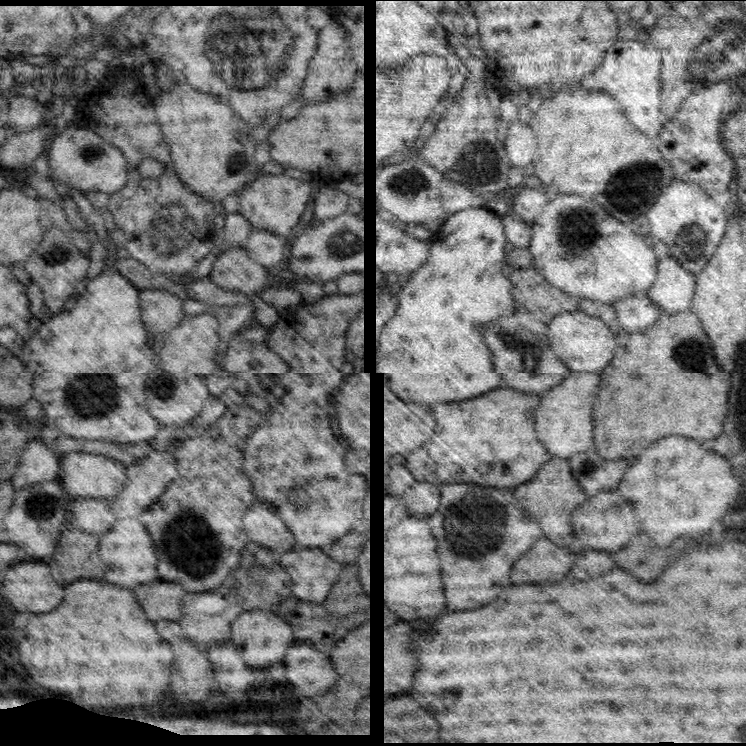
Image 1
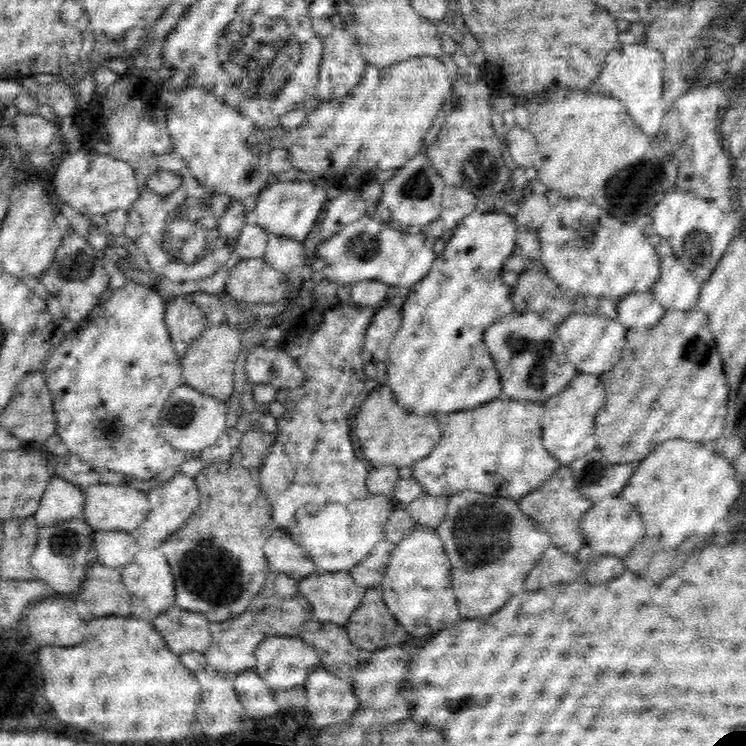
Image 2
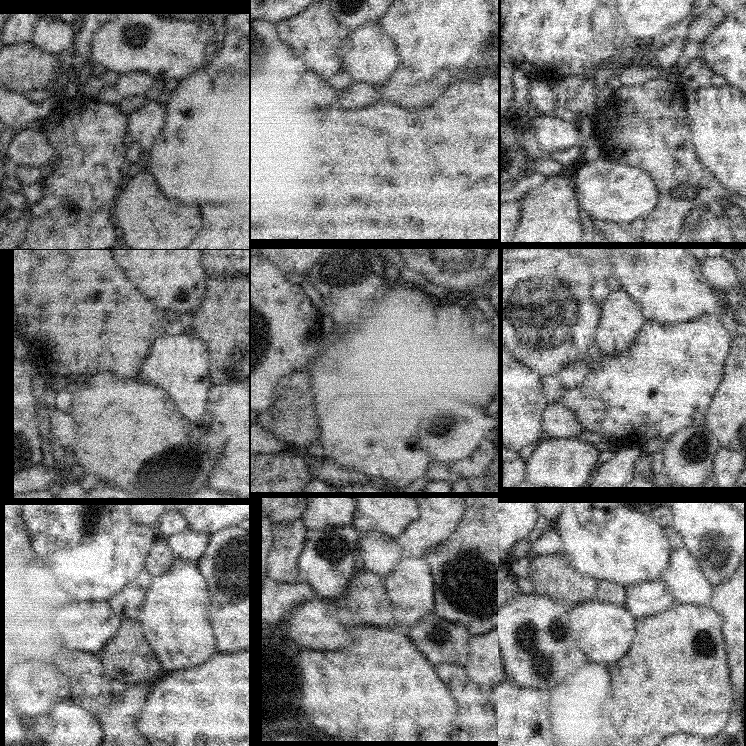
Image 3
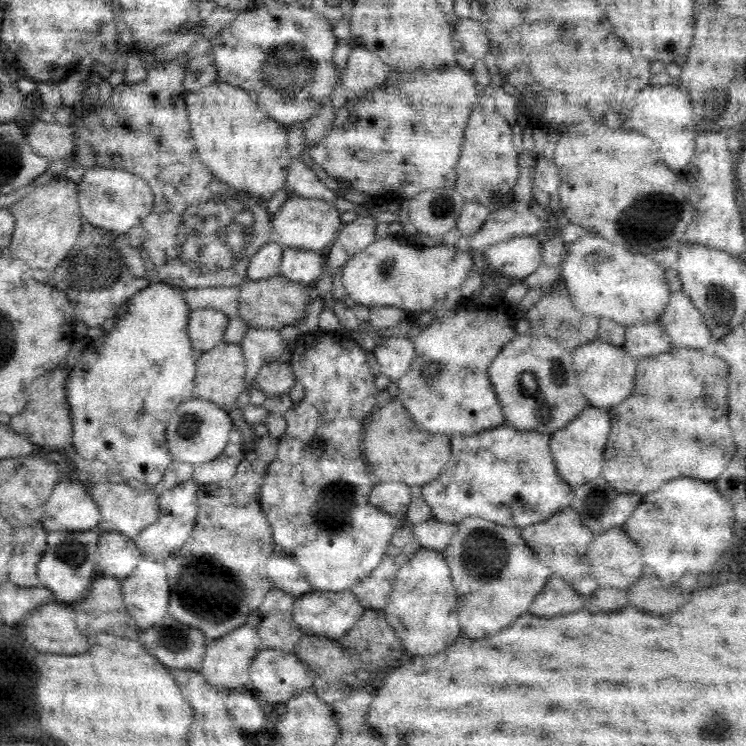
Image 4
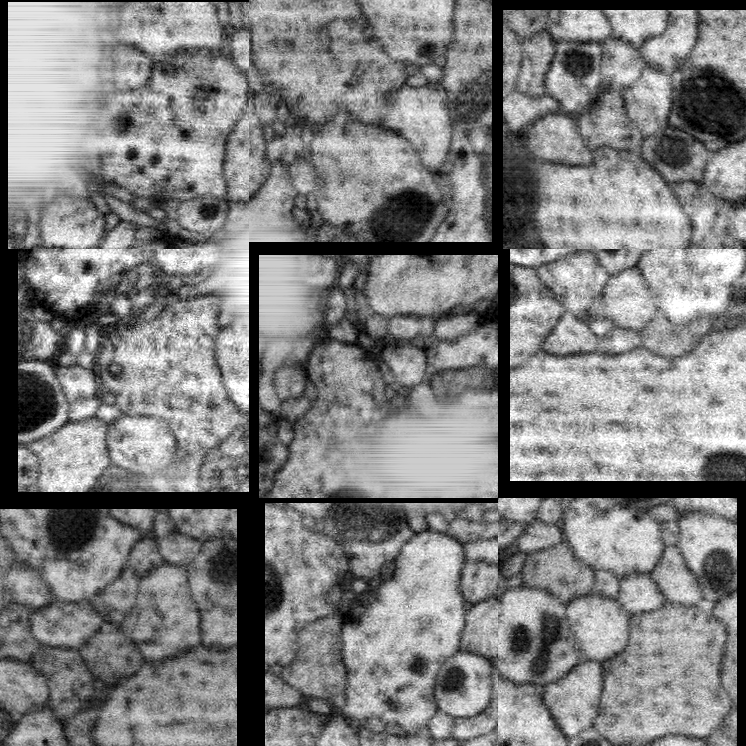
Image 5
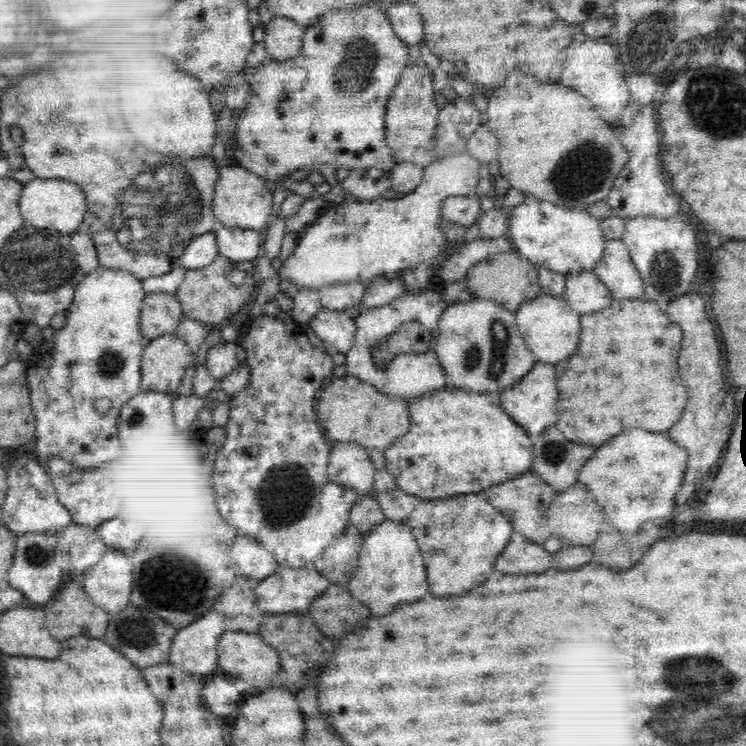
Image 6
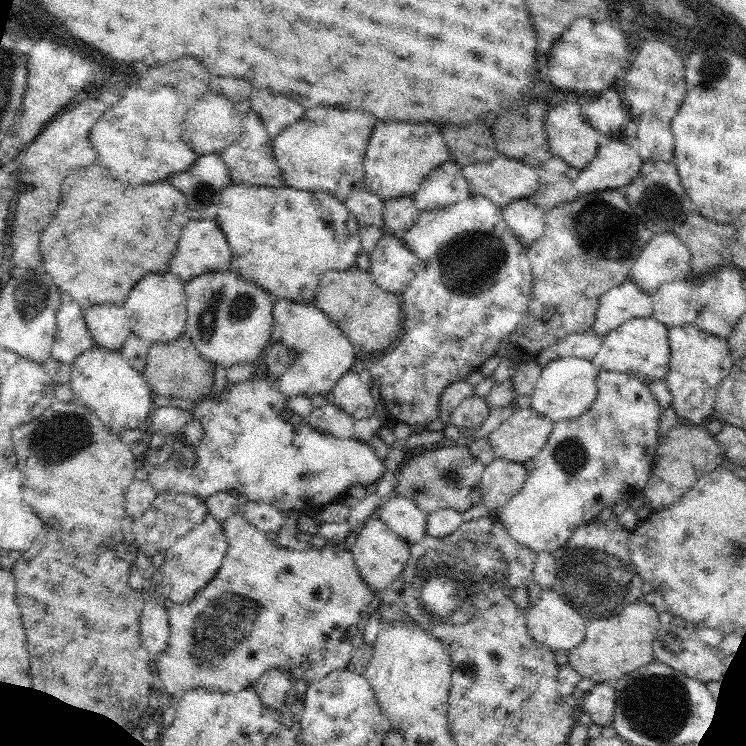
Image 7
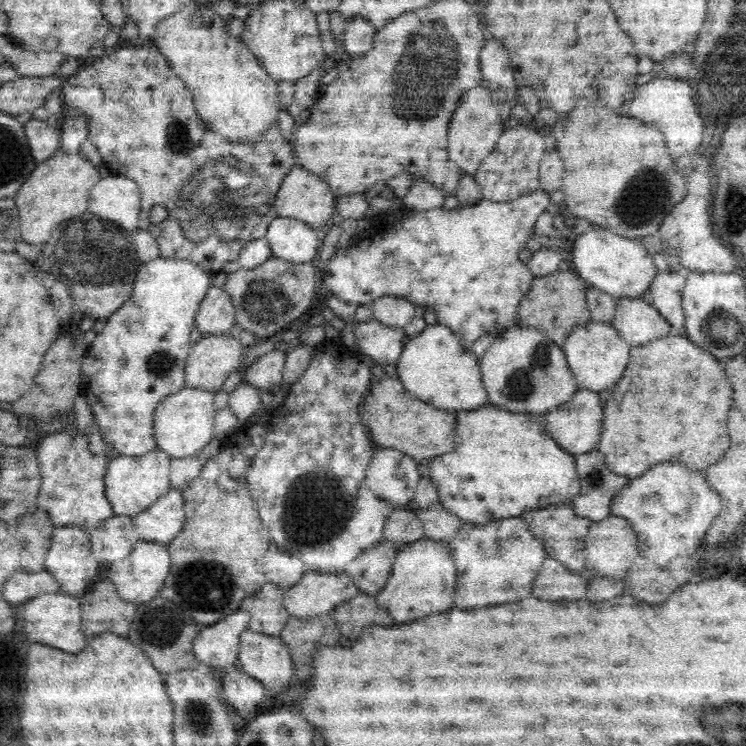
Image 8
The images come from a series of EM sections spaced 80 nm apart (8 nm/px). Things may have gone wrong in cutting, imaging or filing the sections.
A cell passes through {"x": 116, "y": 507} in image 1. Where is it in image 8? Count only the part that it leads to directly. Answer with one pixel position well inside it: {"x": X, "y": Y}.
{"x": 160, "y": 524}

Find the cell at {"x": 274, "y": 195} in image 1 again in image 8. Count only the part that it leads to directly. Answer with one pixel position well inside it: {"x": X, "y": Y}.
{"x": 304, "y": 197}

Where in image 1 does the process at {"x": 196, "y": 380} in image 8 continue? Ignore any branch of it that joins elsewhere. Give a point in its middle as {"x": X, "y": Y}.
{"x": 188, "y": 352}

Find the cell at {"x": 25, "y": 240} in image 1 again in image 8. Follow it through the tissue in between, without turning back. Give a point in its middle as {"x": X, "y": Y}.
{"x": 60, "y": 189}

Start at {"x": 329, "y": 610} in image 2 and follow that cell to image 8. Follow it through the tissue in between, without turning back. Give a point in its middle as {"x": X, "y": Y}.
{"x": 318, "y": 594}

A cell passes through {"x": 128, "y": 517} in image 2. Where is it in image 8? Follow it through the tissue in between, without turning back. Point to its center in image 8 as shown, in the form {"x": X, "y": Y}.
{"x": 132, "y": 482}

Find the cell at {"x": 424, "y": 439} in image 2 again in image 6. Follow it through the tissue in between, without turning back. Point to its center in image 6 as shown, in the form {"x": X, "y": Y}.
{"x": 350, "y": 410}

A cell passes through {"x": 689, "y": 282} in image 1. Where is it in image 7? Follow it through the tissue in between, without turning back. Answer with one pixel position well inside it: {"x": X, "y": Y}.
{"x": 71, "y": 337}

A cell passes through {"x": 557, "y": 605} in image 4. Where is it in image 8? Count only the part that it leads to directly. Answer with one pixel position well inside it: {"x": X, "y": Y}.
{"x": 555, "y": 583}

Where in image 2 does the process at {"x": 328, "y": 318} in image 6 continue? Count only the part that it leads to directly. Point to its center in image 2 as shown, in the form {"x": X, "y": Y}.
{"x": 385, "y": 325}

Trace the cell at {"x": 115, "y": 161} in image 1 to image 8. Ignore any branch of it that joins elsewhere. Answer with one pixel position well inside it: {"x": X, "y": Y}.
{"x": 116, "y": 198}

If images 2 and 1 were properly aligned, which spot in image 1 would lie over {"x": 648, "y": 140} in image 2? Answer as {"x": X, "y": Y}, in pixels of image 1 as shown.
{"x": 647, "y": 137}

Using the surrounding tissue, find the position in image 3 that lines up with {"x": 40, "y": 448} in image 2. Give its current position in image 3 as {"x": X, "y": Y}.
{"x": 300, "y": 453}

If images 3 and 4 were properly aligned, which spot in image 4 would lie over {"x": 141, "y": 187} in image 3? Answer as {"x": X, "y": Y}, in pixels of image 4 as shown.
{"x": 390, "y": 422}

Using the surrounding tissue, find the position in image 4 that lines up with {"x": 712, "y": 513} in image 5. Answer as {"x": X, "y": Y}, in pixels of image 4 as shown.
{"x": 714, "y": 254}

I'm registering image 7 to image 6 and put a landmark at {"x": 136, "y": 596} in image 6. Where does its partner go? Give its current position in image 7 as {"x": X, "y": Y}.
{"x": 644, "y": 233}

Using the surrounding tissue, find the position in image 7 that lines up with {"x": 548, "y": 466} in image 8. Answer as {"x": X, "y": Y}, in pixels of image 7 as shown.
{"x": 241, "y": 225}

